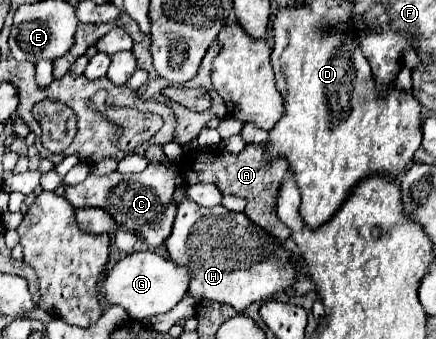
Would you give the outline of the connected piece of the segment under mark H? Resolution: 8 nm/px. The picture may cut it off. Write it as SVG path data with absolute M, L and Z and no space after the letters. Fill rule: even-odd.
M183 198L177 208L177 218L171 236L165 242L169 258L191 270L189 292L195 300L211 300L245 310L257 300L267 300L283 288L295 284L295 270L289 264L287 248L269 236L243 212L229 212L223 206L203 208L189 198ZM183 220L193 224L183 224Z

